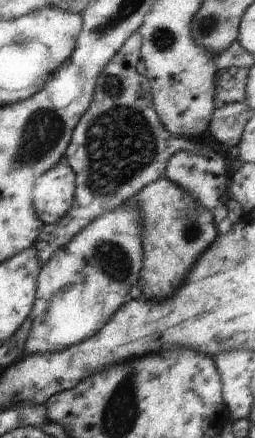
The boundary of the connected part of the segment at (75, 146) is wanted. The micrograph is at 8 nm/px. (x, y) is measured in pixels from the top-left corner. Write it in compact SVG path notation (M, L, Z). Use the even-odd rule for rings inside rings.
M135 32L133 35L130 35L120 47L119 51L115 52L115 55L109 60L109 63L106 63L104 70L101 71L101 75L97 76L96 84L93 92L93 99L87 108L87 111L83 114L83 117L79 120L79 123L75 126L73 130L70 144L67 146L67 149L64 153L64 161L67 165L71 166L71 169L76 175L76 190L74 193L73 203L71 207L67 210L66 215L61 218L59 221L56 221L54 224L43 224L41 227L41 233L38 235L36 242L33 247L37 249L37 257L41 263L46 264L49 261L49 258L64 245L67 245L82 229L85 229L93 220L100 218L102 215L105 215L107 212L113 211L118 207L121 207L125 203L130 203L133 197L141 191L142 187L149 185L150 183L156 182L161 176L166 175L166 167L168 164L168 159L178 151L185 150L191 151L196 148L196 143L192 139L182 138L176 135L173 135L158 118L157 112L154 110L153 100L152 100L152 91L149 80L137 72L137 63L140 60L140 45L142 37Z

